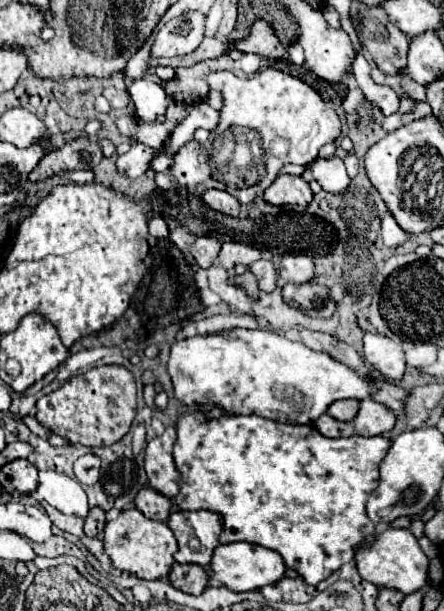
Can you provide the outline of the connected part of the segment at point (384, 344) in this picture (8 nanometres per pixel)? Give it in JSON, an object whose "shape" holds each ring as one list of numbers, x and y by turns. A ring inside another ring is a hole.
{"shape":[[367,332,363,338,363,344,365,344,365,348,363,348,365,360,377,372,381,372,385,378,401,380,401,376,405,372,405,356,403,356,403,348,399,342,391,340,389,336,383,336,383,334]]}

